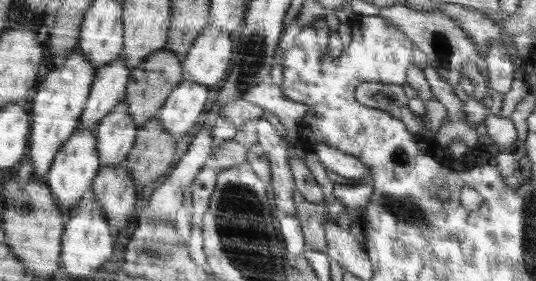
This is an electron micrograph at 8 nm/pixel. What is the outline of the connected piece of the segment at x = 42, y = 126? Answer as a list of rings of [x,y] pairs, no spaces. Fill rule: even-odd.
[[[76,49],[66,56],[63,65],[51,69],[40,82],[39,89],[32,94],[29,101],[32,117],[29,161],[33,163],[32,173],[36,177],[46,179],[59,149],[77,131],[96,75],[97,69],[83,50]]]

